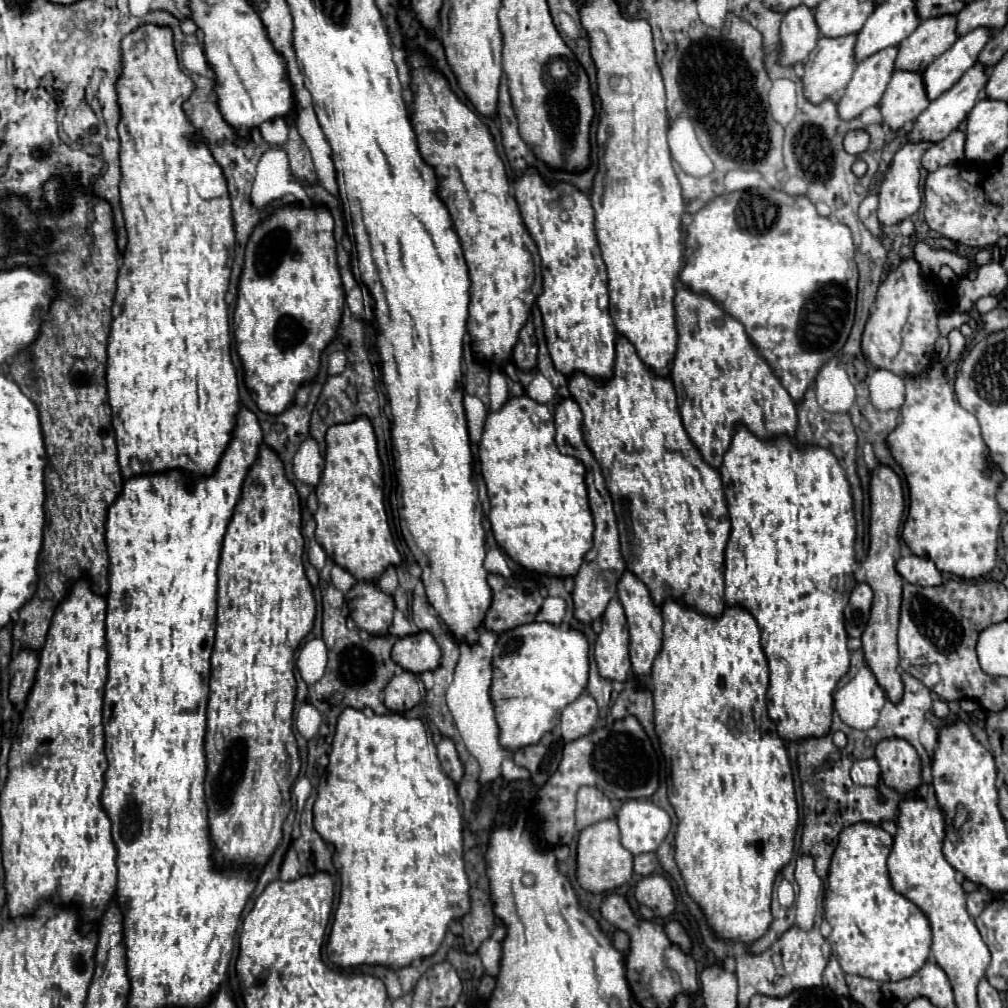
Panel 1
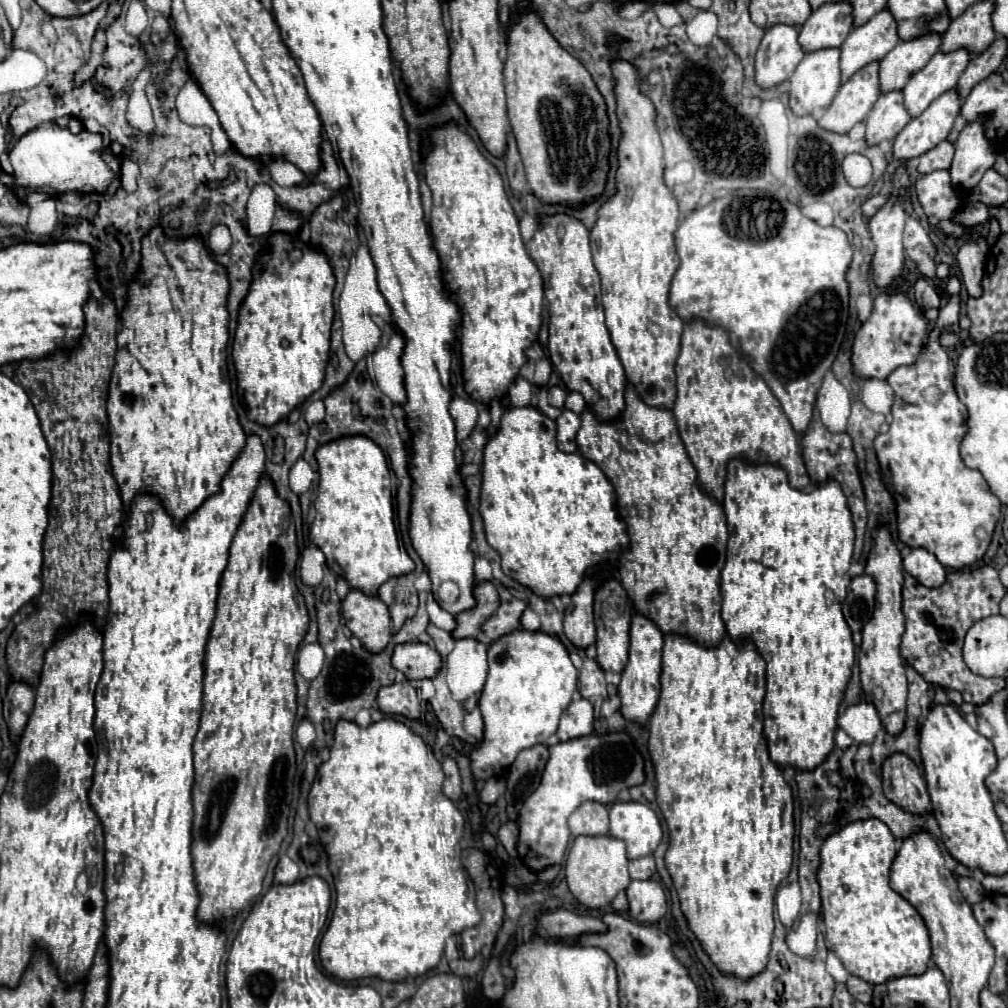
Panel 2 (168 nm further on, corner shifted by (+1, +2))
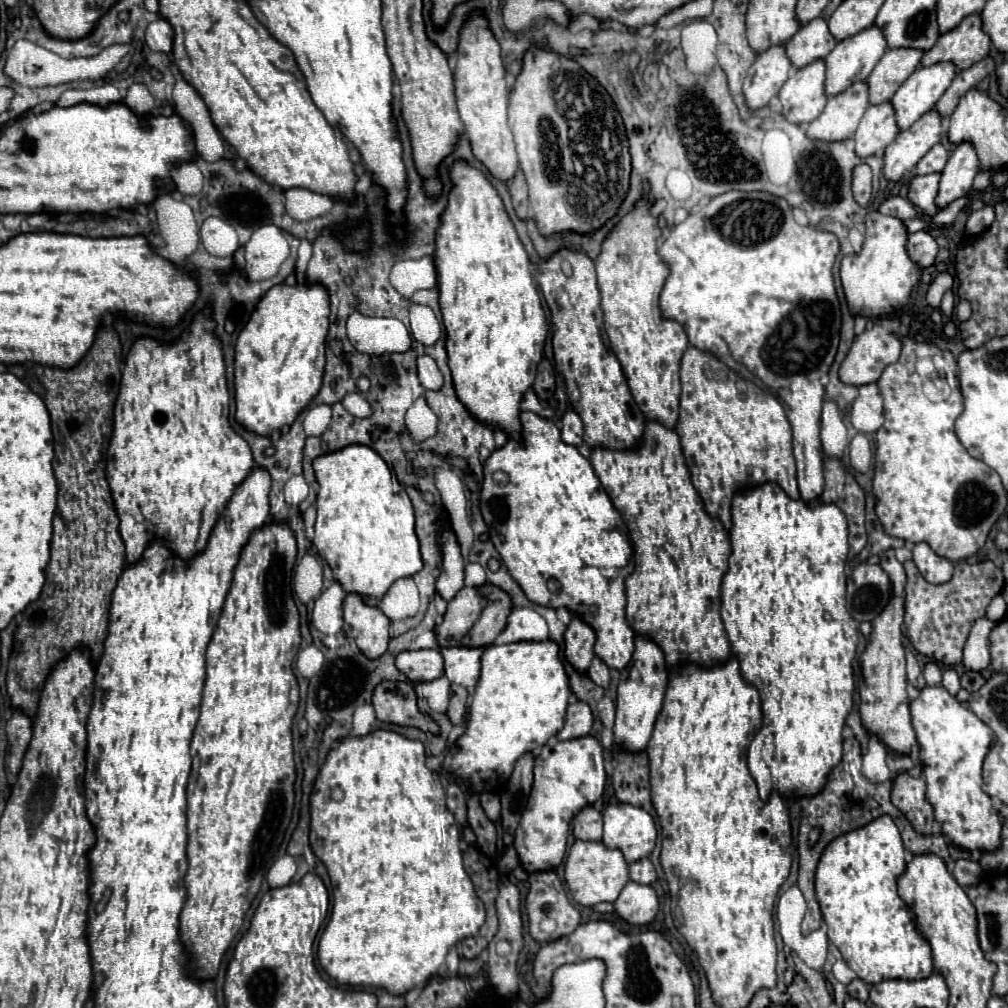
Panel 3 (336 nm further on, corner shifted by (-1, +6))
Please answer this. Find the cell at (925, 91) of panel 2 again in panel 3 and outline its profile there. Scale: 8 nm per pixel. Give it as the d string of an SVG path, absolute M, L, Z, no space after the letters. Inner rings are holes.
M936 63L930 67L918 67L894 93L892 107L896 125L900 131L916 123L924 113L932 111L942 93L950 87L956 75L952 63Z

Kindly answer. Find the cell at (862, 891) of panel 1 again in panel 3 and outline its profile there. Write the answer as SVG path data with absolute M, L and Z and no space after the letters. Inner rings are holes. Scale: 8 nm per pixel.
M882 815L868 825L854 829L842 837L836 837L822 853L816 869L814 885L824 923L828 927L828 941L840 951L846 965L866 983L876 985L884 979L914 981L930 977L934 973L930 945L914 925L914 915L900 899L896 881L906 871L904 845L898 827L888 815Z

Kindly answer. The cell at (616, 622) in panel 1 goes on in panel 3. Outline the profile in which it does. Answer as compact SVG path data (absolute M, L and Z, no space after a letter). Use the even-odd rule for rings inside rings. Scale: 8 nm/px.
M524 411L520 415L520 421L522 421L522 441L508 439L508 443L502 449L494 451L484 465L480 509L482 509L484 521L492 523L488 525L492 533L490 539L498 549L510 575L518 581L518 585L522 587L522 591L532 603L538 603L550 609L564 607L570 613L580 615L580 619L588 623L596 633L596 643L594 643L596 655L610 669L624 669L630 663L632 651L634 651L634 645L632 645L634 633L626 623L626 611L624 611L626 607L624 581L634 571L628 529L620 513L614 509L610 497L602 489L590 461L582 457L574 445L566 445L560 439L560 429L550 419L544 419L530 411ZM496 471L502 471L508 475L506 485L496 485L492 481L492 475ZM548 579L556 579L562 585L562 591L550 593L546 587Z

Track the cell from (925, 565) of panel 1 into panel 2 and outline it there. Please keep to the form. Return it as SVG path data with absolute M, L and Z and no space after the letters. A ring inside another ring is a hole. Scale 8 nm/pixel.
M912 549L904 557L904 571L924 587L940 587L946 579L944 567L926 549Z

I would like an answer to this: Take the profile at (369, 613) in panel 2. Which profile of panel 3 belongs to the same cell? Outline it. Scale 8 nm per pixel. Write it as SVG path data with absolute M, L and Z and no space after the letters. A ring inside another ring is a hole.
M350 593L344 599L344 635L356 641L358 649L370 657L378 659L388 649L390 619L378 609L362 601L360 595Z

